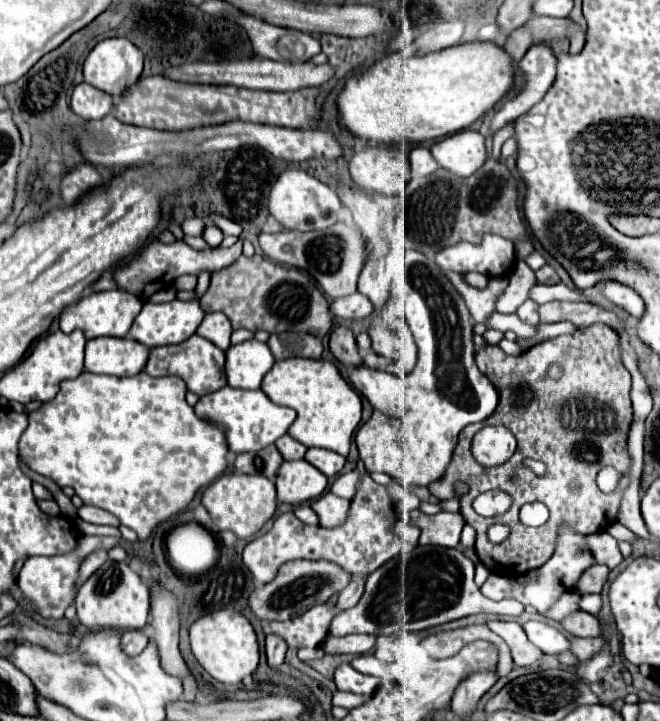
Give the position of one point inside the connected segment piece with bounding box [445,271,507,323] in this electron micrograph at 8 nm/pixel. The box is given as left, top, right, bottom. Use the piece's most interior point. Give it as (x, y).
(480, 302)

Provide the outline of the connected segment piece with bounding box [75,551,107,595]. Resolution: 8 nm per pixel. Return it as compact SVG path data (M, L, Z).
M99 551L99 553L91 553L91 555L81 563L81 567L79 567L79 579L77 579L77 583L75 583L75 595L77 595L79 587L81 587L105 561L107 561L107 551Z

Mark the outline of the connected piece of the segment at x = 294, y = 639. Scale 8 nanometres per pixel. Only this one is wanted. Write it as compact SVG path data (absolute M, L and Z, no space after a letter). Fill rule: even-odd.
M335 603L315 605L305 615L295 617L291 621L265 623L263 633L281 637L287 643L287 647L295 649L295 651L305 649L305 647L319 647L329 633L329 625L331 625L333 617L339 611L341 609Z

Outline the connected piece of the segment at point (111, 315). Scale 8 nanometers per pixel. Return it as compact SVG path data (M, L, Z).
M99 291L99 293L91 293L87 297L83 297L77 305L67 307L63 311L63 315L59 317L59 327L63 333L71 333L75 329L81 329L85 333L87 339L95 339L95 337L125 337L133 319L137 317L137 313L141 311L143 301L137 295L131 295L127 291Z

